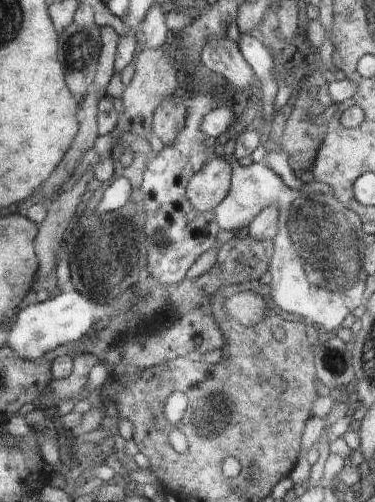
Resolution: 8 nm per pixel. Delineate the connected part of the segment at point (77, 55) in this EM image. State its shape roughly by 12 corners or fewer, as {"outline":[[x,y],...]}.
{"outline":[[72,22],[58,61],[72,93],[88,93],[101,53],[99,27]]}

